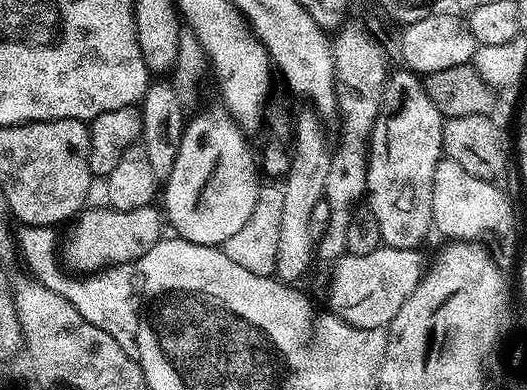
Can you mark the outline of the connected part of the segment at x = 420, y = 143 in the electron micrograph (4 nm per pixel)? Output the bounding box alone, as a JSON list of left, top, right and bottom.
[365,70,444,250]

